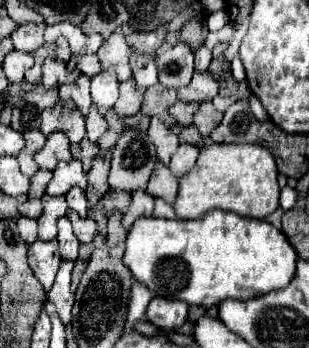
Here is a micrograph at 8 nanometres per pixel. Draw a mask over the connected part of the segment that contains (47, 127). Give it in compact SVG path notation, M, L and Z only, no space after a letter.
M59 102L53 108L41 112L41 132L45 136L53 132L63 132L69 136L71 144L79 144L85 138L85 120L73 104Z

